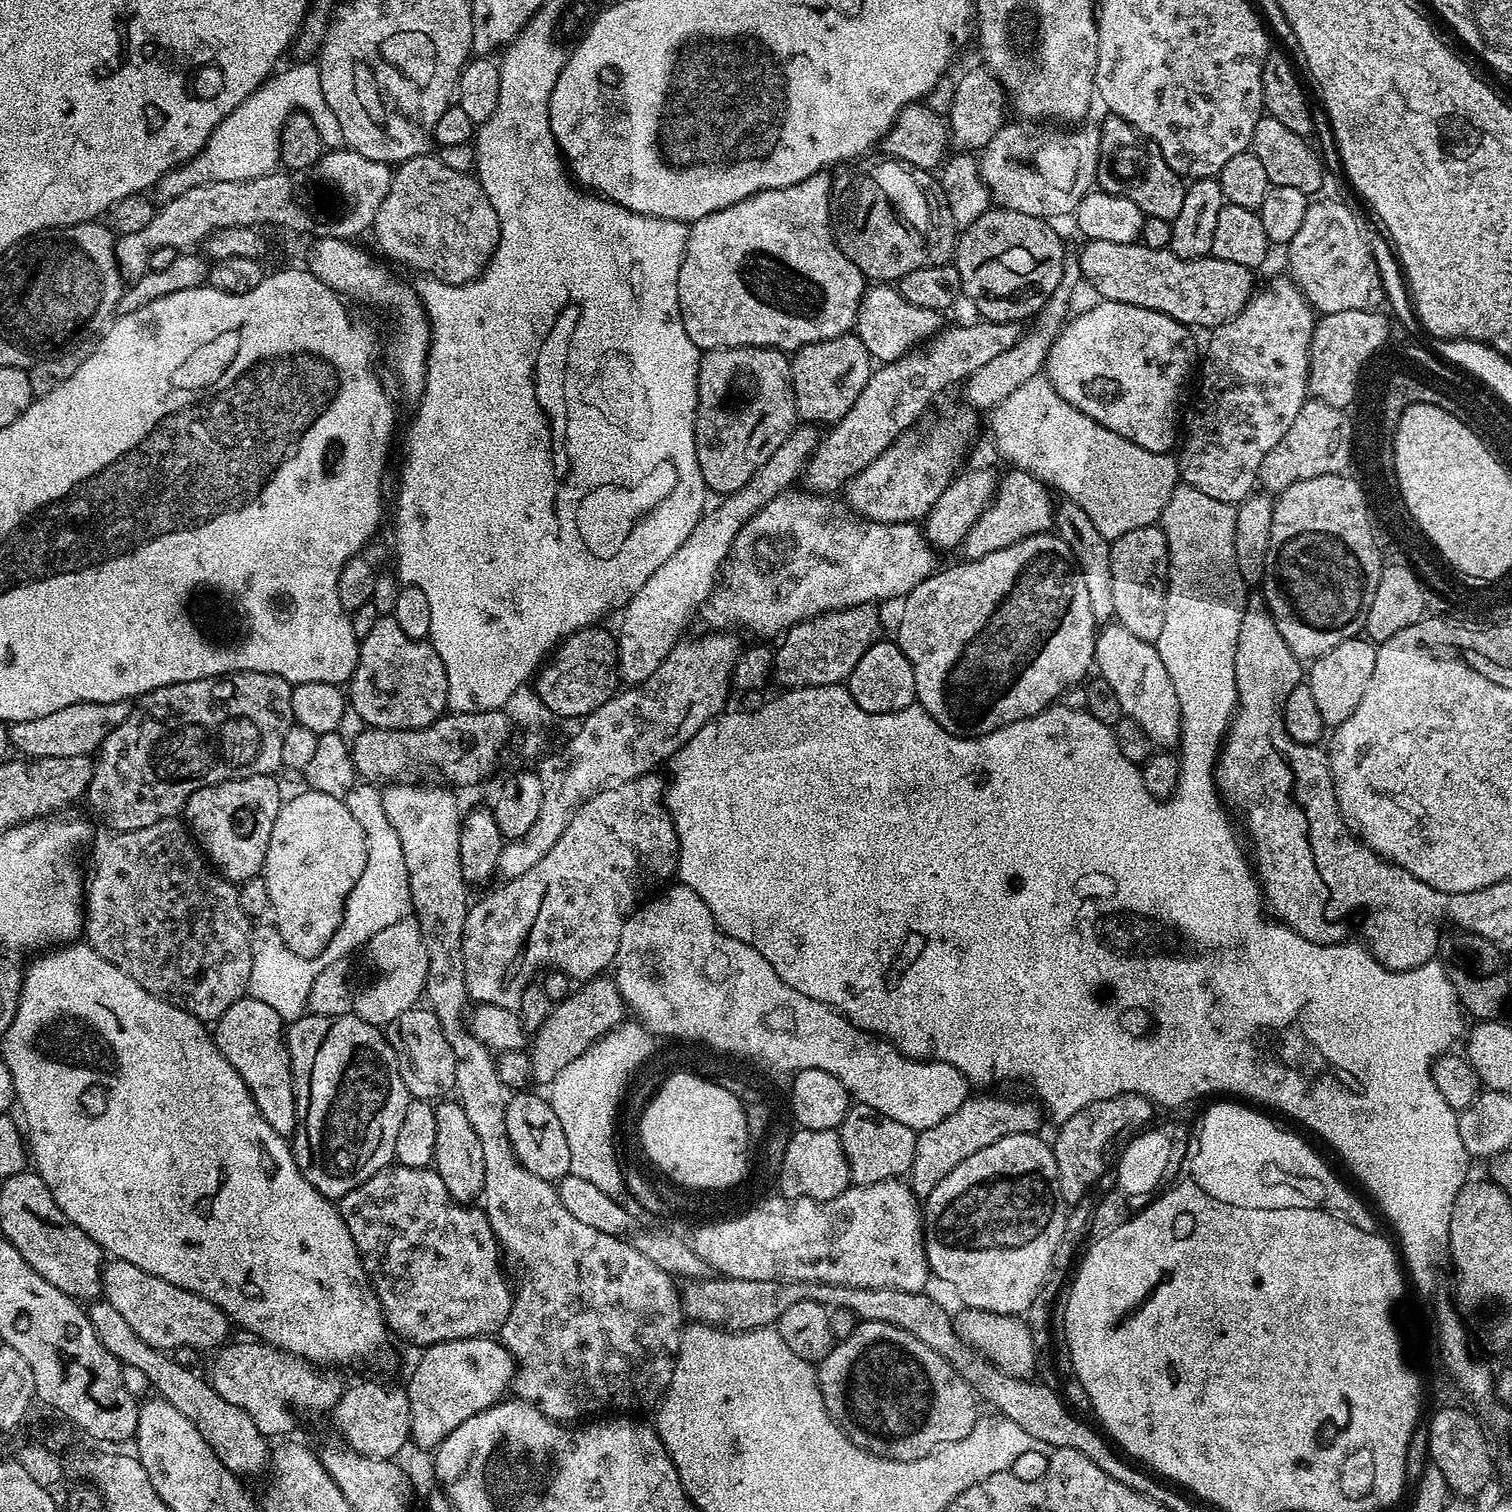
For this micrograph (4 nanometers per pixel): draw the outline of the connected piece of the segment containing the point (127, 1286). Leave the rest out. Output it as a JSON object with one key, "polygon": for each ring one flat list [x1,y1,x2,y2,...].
{"polygon":[[112,1258,103,1265,102,1296,110,1302,110,1306,114,1306,114,1310,118,1310,118,1314,122,1314,122,1318,126,1318,130,1330,134,1330,142,1342,155,1348,173,1350,178,1347,194,1347,199,1350,215,1350,229,1339,230,1321,221,1308,216,1308,209,1300,190,1290,182,1290,182,1286,174,1286,154,1274,146,1274,146,1270,138,1270,138,1266,130,1266,130,1262,125,1260]]}

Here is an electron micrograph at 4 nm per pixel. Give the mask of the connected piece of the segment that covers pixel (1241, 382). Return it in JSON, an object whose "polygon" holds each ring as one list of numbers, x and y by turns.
{"polygon":[[1284,276,1274,277,1234,318,1211,329,1208,353,1200,368,1196,413,1188,420,1184,445,1178,451,1181,481,1233,506,1239,506,1253,494,1260,479,1262,458,1282,442,1282,434,1290,430,1294,418,1298,418,1298,410,1302,410,1310,396,1308,359,1318,316,1295,280]]}

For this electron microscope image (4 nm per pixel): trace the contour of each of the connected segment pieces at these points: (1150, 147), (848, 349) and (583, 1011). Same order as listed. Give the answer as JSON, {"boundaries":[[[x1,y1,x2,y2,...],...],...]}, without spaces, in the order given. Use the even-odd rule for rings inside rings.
{"boundaries":[[[1108,114,1105,117,1104,124,1099,125,1100,149,1096,171,1099,191,1130,198,1130,202,1143,210,1145,216,1170,221,1178,218,1178,210,1182,210,1185,181,1177,172,1170,170,1153,140,1148,140,1120,116]],[[855,334,806,344,796,349,791,362,797,417,817,426,831,426,840,420,854,405,856,396,862,393,874,371,872,355],[843,380,852,384,851,392,844,392,840,385]],[[601,974,591,980,583,981,575,990,568,993,563,1002,557,1003,552,1012,542,1022,540,1028,535,1029,533,1038,530,1040,530,1055,532,1057,532,1078,538,1085,551,1085,552,1079,561,1072,566,1066,578,1058,596,1040,601,1040,608,1032,612,1032,626,1020,626,1005,624,999,620,996,620,991,616,985,615,979]]]}

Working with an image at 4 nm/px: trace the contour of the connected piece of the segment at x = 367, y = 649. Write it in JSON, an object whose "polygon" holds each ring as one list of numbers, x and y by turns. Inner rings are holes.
{"polygon":[[391,614,381,615,370,626,370,634,360,641,360,653,352,679,346,684,346,700,370,728,428,728,435,720,445,715,448,708,448,683,446,666,428,640,415,640,403,633]]}

